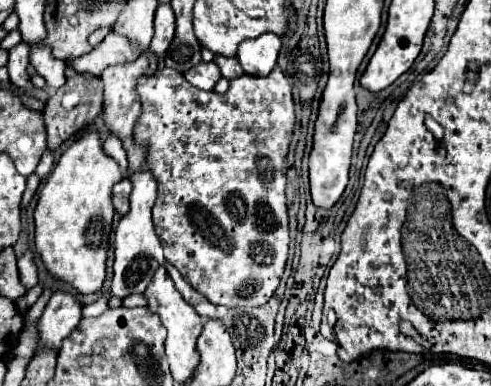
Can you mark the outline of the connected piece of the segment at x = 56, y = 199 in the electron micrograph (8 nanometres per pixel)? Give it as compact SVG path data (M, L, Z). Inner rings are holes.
M98 130L76 138L42 186L34 212L36 252L42 256L48 272L68 282L78 294L98 292L104 284L108 236L114 218L112 186L122 180L116 160L104 154L102 144Z

